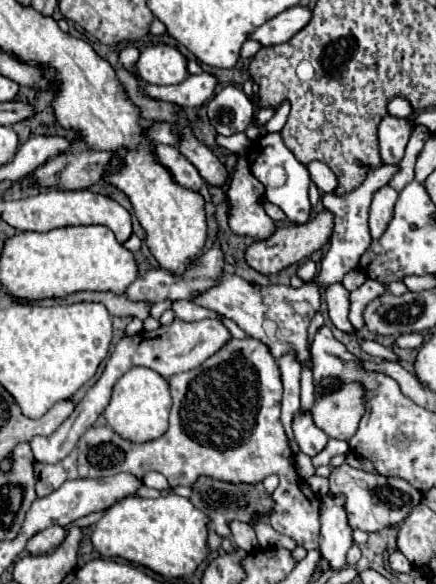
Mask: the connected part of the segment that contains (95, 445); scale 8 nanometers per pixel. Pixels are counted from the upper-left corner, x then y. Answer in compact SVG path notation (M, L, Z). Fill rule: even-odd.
M246 336L244 340L230 338L202 366L188 370L188 372L174 374L168 380L168 384L170 384L172 400L174 400L172 412L170 412L170 428L158 440L134 444L134 442L120 438L110 426L94 426L84 434L82 442L86 444L86 452L80 456L82 456L82 462L88 464L88 468L90 468L88 478L114 476L120 472L130 472L130 474L142 478L146 472L156 470L156 472L164 474L168 484L174 488L174 486L190 486L202 474L238 484L238 482L242 482L242 468L266 468L268 474L280 476L280 518L270 520L272 528L294 538L298 542L298 546L302 546L306 550L320 548L320 544L318 544L320 500L294 470L294 454L288 446L288 440L286 440L286 434L284 434L284 428L280 422L282 378L280 378L278 362L272 356L270 348L266 344L262 344L260 340L254 340L252 336Z

